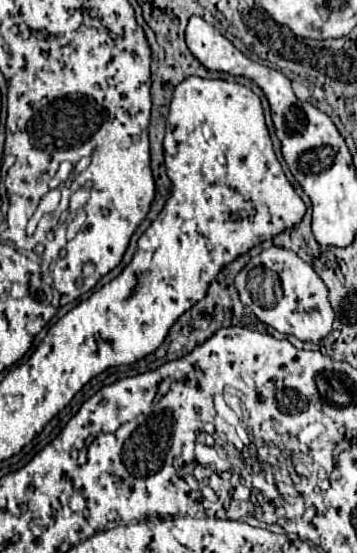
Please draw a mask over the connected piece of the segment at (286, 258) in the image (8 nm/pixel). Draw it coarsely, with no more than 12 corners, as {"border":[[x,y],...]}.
{"border":[[292,249],[250,257],[240,301],[276,331],[330,333],[326,285]]}

